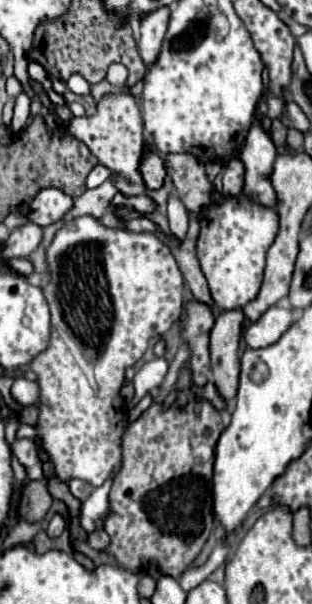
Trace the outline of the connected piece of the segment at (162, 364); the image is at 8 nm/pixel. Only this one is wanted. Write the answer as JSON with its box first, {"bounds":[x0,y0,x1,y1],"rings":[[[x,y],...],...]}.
{"bounds":[128,357,169,409],"rings":[[[157,357],[157,359],[153,359],[153,361],[145,363],[145,365],[137,371],[137,375],[135,375],[135,379],[133,379],[133,385],[135,385],[135,397],[128,402],[128,409],[137,405],[137,403],[143,399],[145,393],[149,393],[151,389],[155,389],[157,385],[163,383],[163,379],[165,379],[165,375],[167,375],[167,367],[169,367],[167,359]]]}

